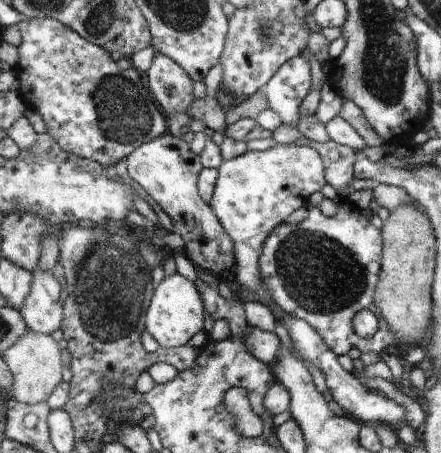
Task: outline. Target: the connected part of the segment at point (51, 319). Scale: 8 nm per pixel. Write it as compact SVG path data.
M39 267L34 273L35 283L21 313L35 333L51 335L65 328L65 289L51 271L43 271Z

